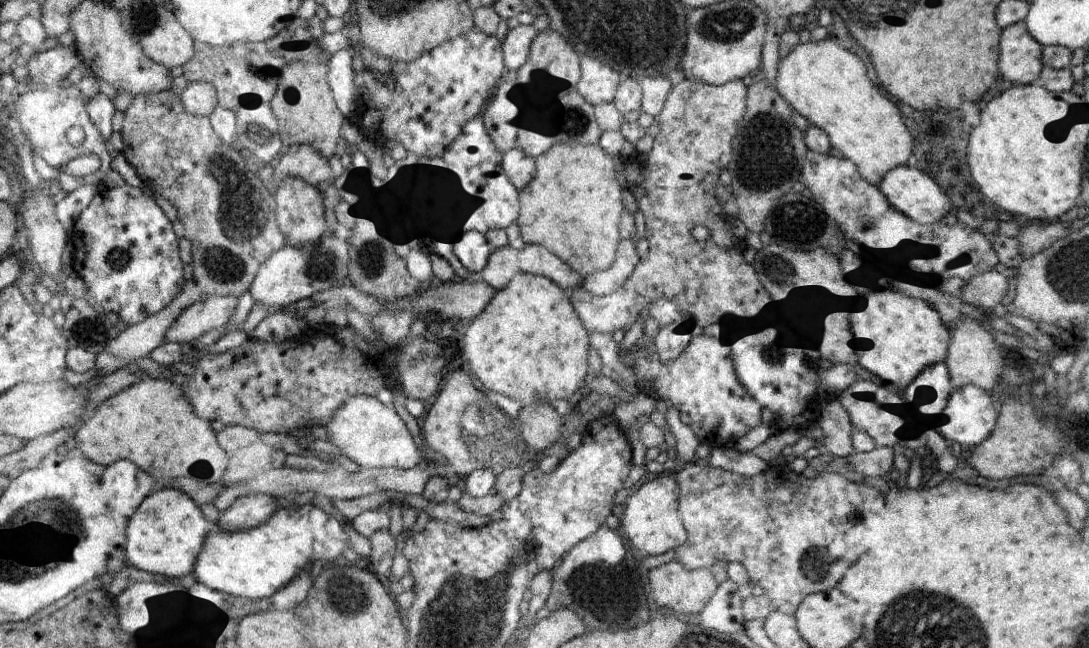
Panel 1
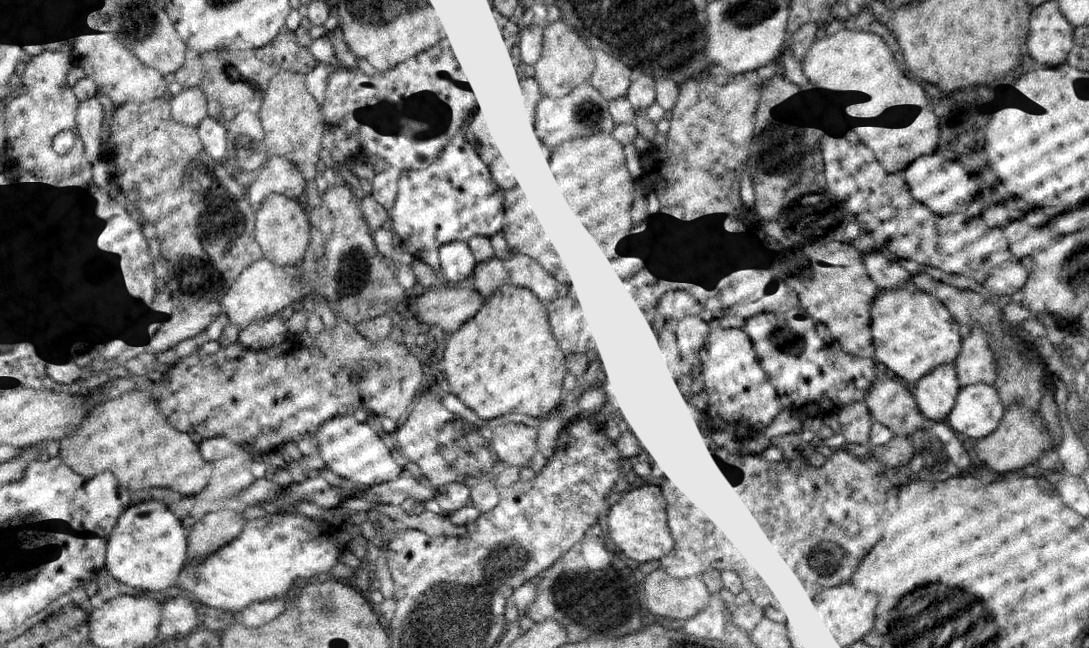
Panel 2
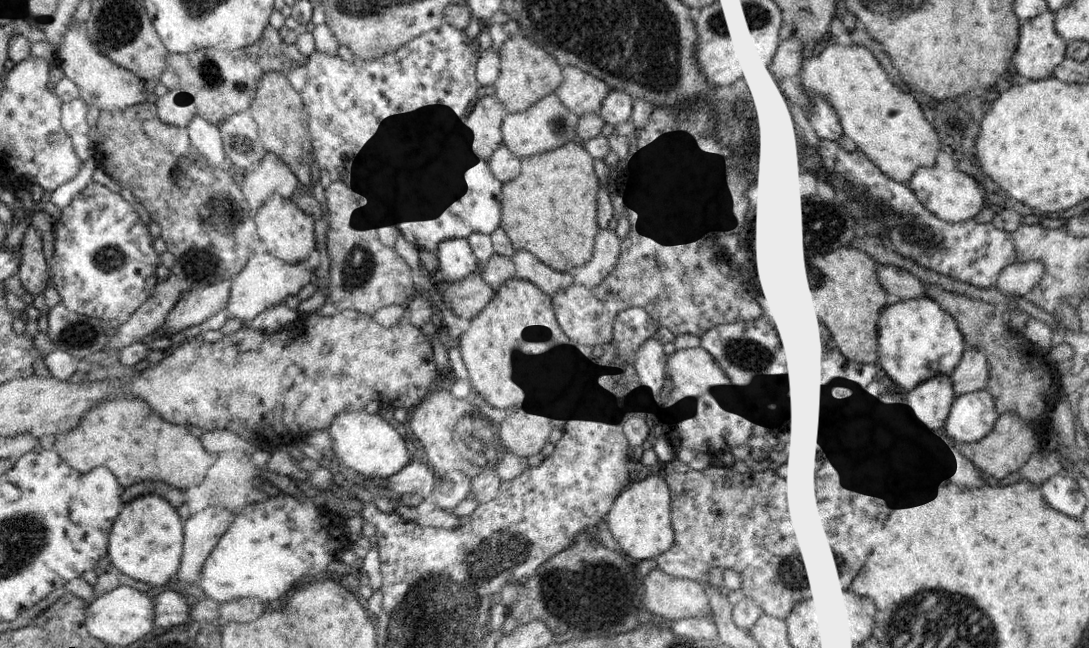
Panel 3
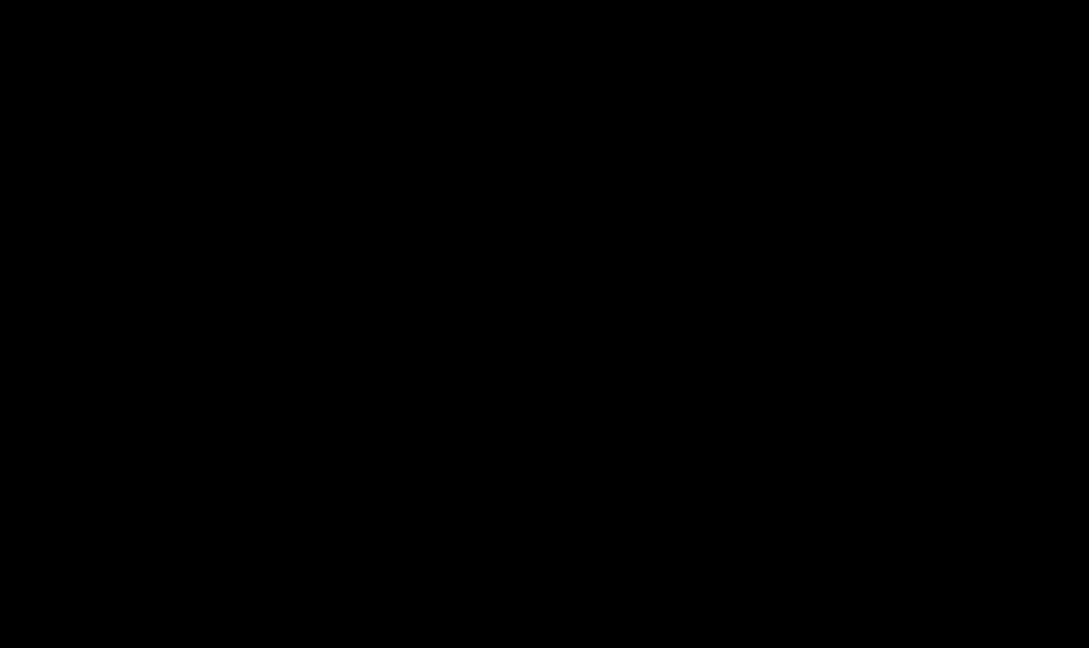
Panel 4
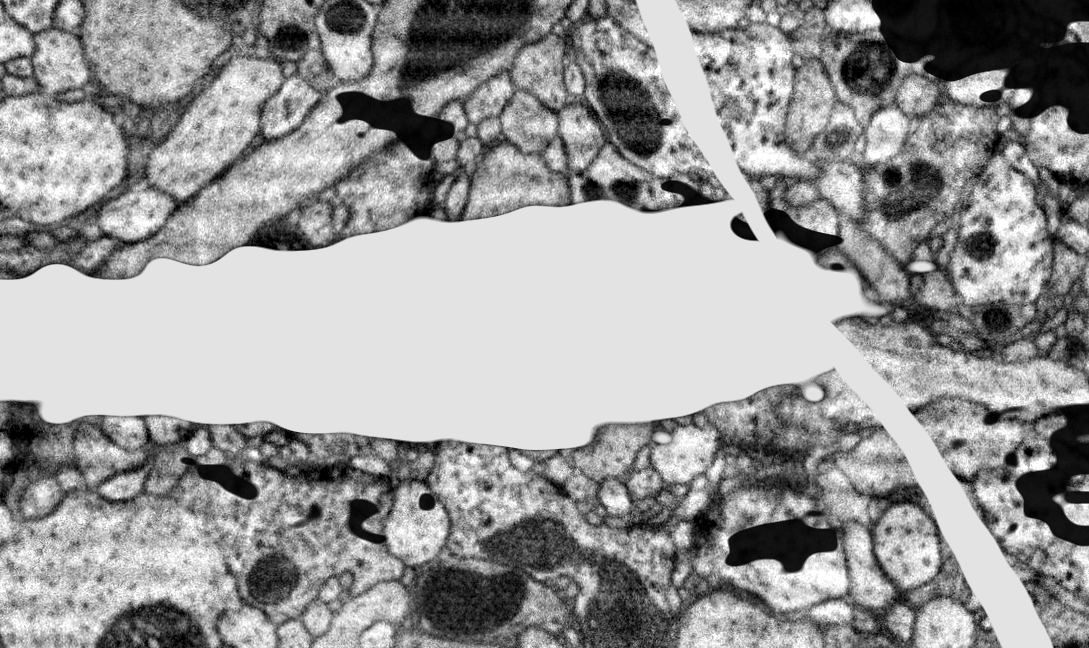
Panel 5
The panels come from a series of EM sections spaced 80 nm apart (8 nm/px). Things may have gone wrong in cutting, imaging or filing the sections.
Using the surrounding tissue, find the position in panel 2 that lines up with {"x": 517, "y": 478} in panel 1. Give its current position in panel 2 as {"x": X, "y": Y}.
{"x": 496, "y": 491}

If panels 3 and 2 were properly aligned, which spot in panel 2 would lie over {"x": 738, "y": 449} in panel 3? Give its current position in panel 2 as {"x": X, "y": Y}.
{"x": 770, "y": 435}

